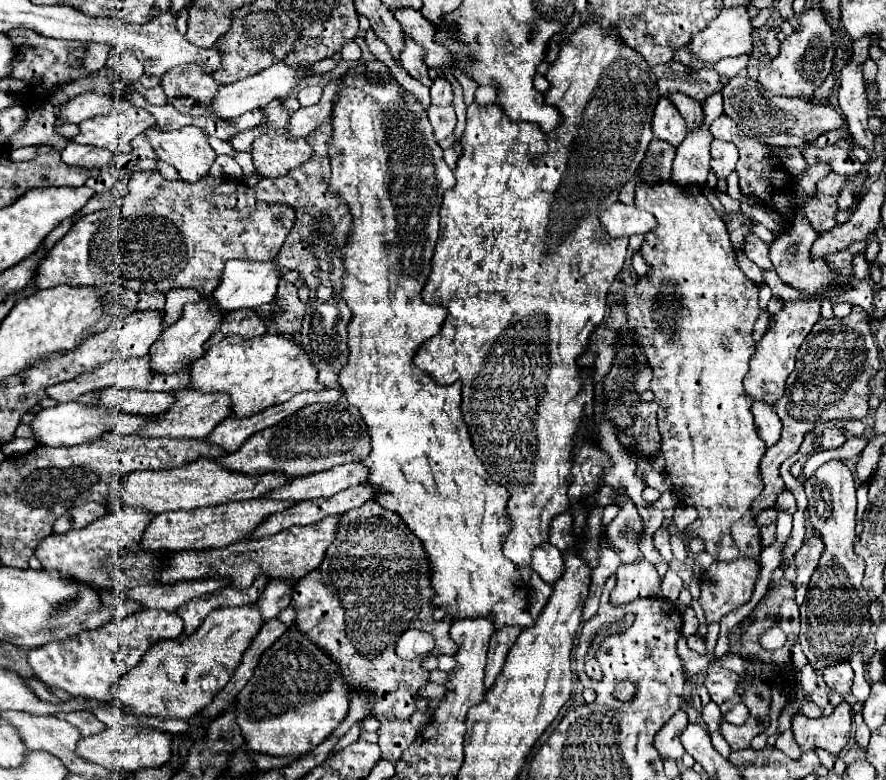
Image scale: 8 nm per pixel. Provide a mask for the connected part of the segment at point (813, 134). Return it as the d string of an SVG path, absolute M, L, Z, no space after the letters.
M735 76L723 88L725 114L731 116L739 130L743 130L753 140L767 146L801 146L815 140L819 134L841 128L843 118L831 106L811 106L805 100L789 100L785 96L775 96L767 92L757 80Z

